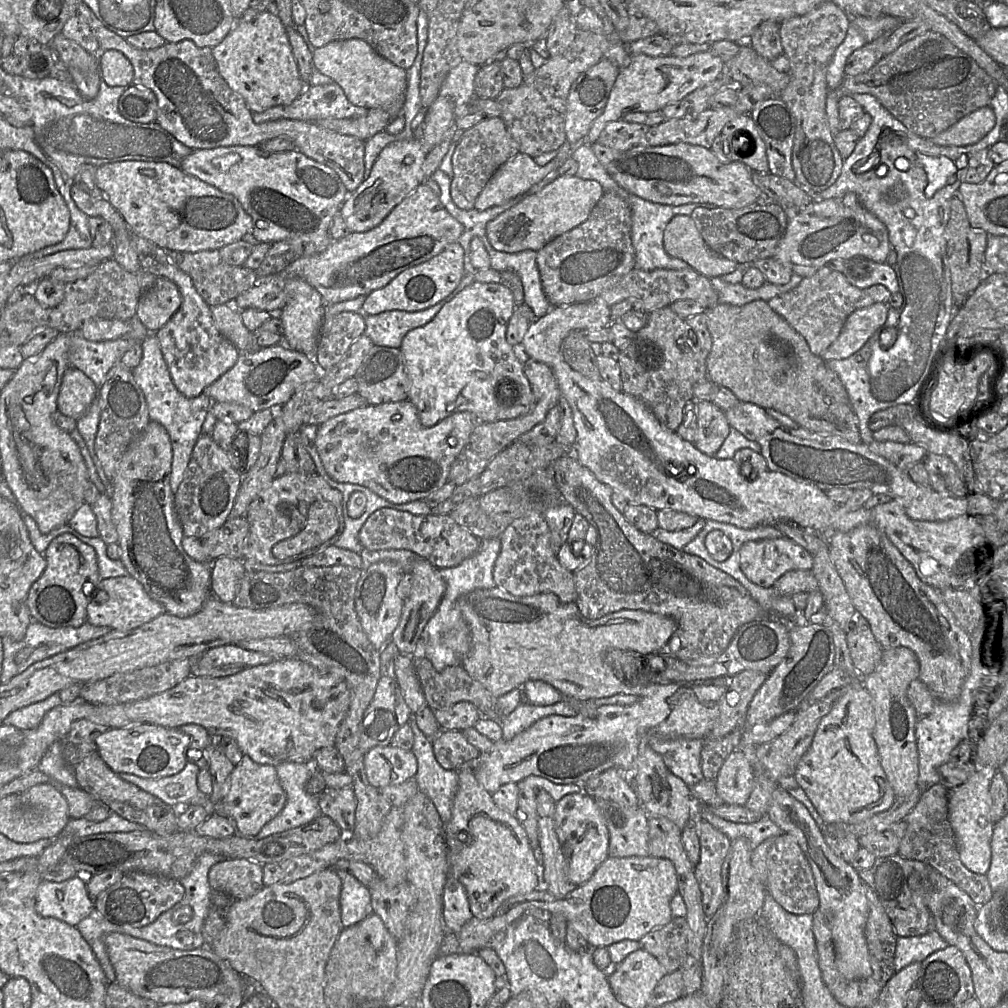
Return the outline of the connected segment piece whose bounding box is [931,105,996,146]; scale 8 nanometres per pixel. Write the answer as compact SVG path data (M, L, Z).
M988 105L964 116L947 130L931 138L940 146L967 146L979 142L995 126L996 115Z

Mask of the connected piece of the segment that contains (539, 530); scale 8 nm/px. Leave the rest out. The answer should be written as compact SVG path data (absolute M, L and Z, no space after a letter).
M531 512L515 519L499 537L501 546L493 568L495 586L514 596L553 593L563 603L576 602L574 574L559 563L550 546L550 531L544 514Z

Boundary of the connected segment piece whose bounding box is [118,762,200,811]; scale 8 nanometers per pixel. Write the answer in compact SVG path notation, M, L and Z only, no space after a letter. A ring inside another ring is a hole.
M187 762L179 773L160 779L141 778L124 773L118 775L124 781L137 786L143 791L159 798L165 804L180 811L191 805L191 801L199 792L197 785L199 771L198 766Z

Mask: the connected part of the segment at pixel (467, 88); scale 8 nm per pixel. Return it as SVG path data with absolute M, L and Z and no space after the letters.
M463 60L450 70L438 97L447 97L455 106L470 106L475 96L474 80L479 66Z

